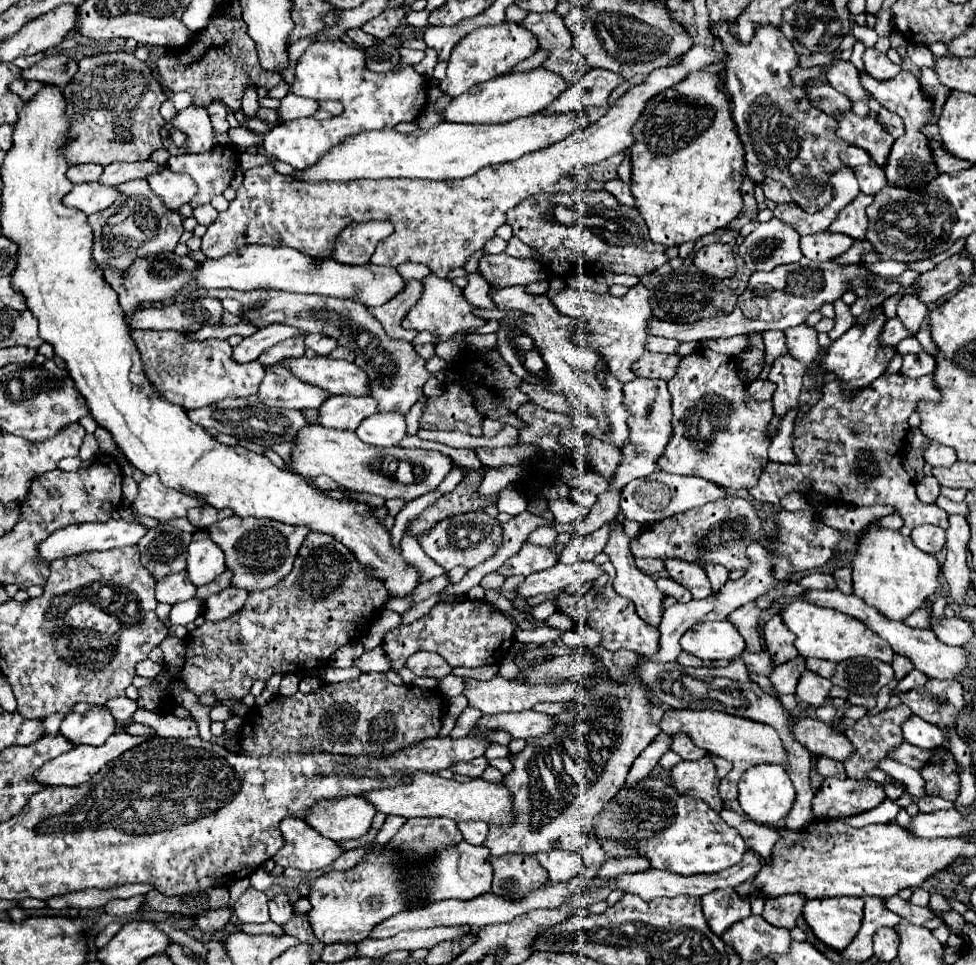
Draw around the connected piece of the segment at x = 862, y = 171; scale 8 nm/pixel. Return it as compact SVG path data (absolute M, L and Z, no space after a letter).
M875 164L857 166L853 172L855 172L857 180L859 180L861 192L865 192L865 194L877 194L877 192L881 192L883 188L889 186L881 166L875 166Z

